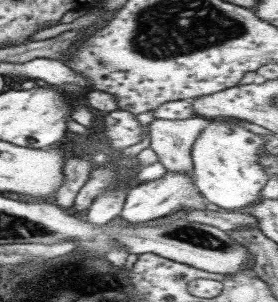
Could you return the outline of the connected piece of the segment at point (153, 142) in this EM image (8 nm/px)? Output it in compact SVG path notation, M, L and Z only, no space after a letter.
M198 116L192 118L184 118L184 120L164 120L153 119L147 126L148 130L148 142L150 142L149 148L154 151L154 154L158 158L164 169L168 172L180 172L180 174L186 174L190 176L192 180L192 162L190 150L192 150L192 144L198 137L198 133L202 127L206 126L206 119Z

